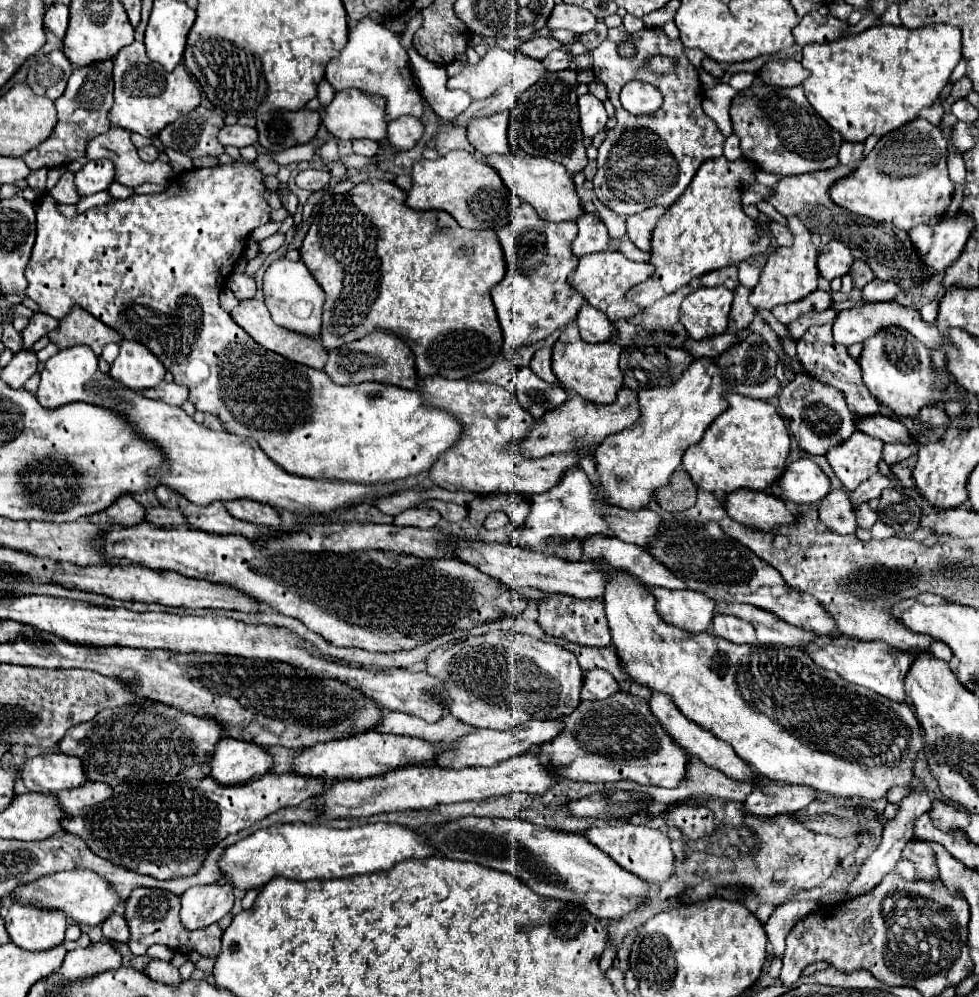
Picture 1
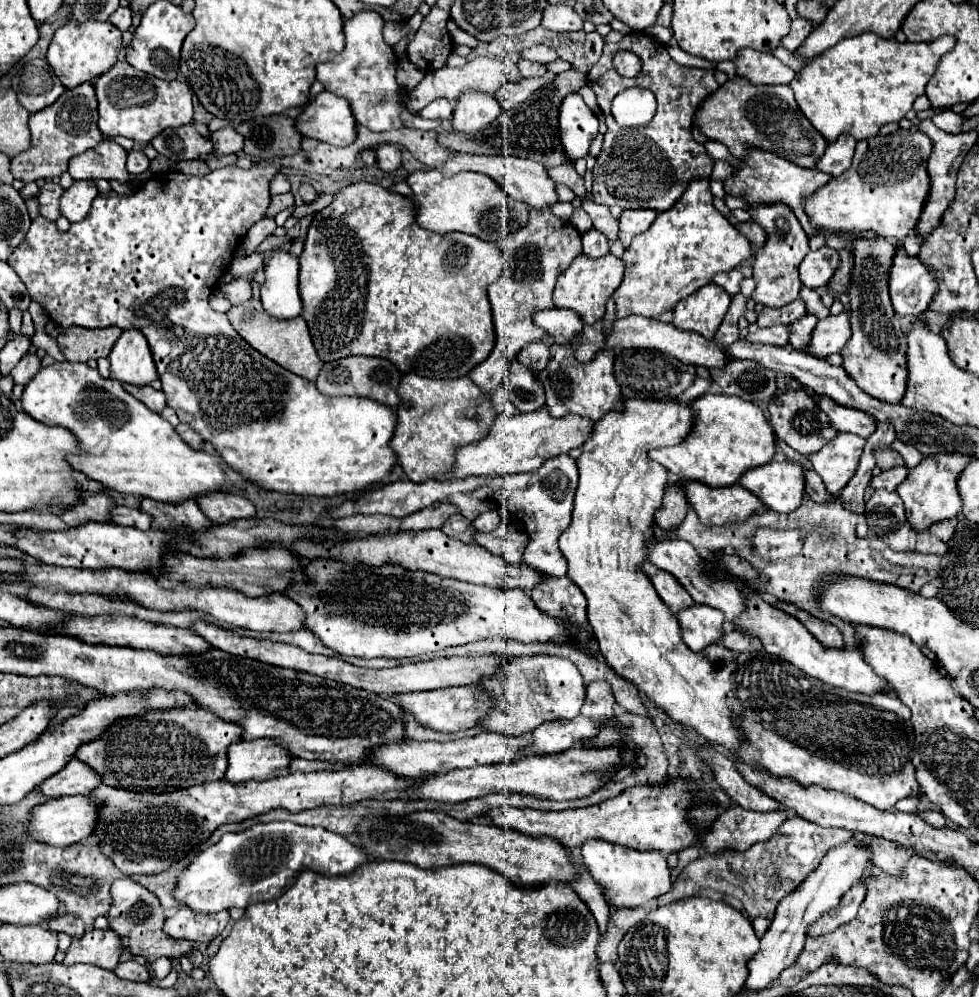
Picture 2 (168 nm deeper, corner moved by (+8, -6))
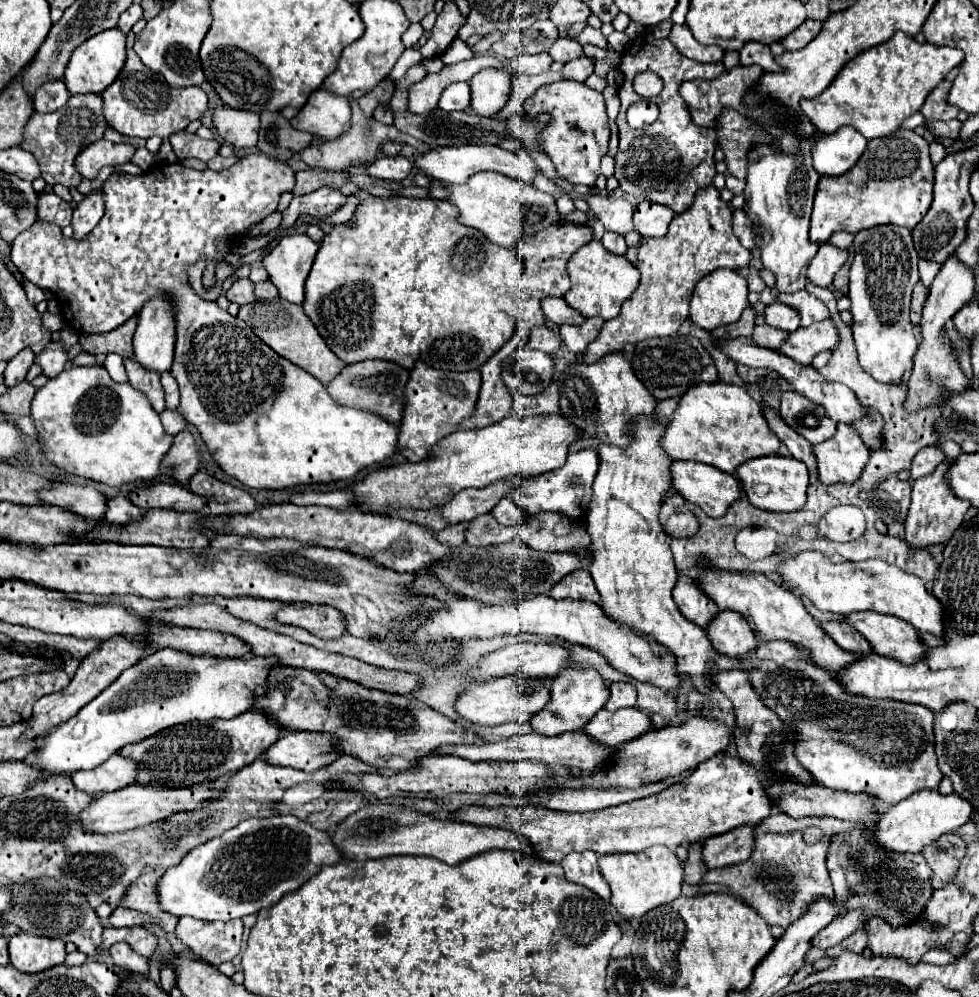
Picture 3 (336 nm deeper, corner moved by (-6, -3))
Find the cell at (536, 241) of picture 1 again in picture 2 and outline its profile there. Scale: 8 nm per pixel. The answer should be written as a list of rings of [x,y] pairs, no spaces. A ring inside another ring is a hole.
[[[532,211],[528,225],[516,233],[510,233],[506,239],[498,241],[498,245],[504,251],[504,255],[508,255],[508,267],[504,275],[488,287],[498,341],[488,359],[484,359],[478,367],[470,371],[470,379],[480,387],[480,391],[488,399],[494,399],[496,387],[504,381],[508,361],[514,359],[526,343],[546,337],[546,331],[536,327],[532,315],[536,311],[554,307],[552,291],[558,275],[566,271],[572,259],[582,253],[582,241],[578,229],[570,221],[558,219],[548,211]]]

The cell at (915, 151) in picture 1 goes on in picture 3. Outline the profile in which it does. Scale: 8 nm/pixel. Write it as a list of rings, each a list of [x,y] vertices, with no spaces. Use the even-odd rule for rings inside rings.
[[[898,130],[884,138],[868,142],[864,156],[842,176],[822,176],[818,182],[810,240],[826,242],[830,234],[846,230],[856,234],[880,224],[894,224],[912,230],[932,204],[934,164],[928,142],[912,130]]]

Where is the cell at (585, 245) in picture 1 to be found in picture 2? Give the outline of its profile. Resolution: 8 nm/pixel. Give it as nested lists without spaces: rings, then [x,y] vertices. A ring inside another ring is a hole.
[[[596,229],[582,233],[582,243],[584,243],[584,255],[588,257],[604,257],[610,253],[610,243],[606,235],[602,235]]]

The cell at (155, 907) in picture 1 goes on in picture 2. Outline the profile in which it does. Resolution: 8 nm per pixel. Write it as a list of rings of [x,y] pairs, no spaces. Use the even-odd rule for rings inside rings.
[[[118,879],[112,885],[112,897],[114,897],[114,903],[112,903],[110,913],[108,913],[108,925],[110,925],[110,929],[114,929],[122,937],[124,945],[130,949],[132,955],[146,957],[146,961],[148,961],[146,967],[148,967],[152,979],[154,979],[154,971],[152,971],[154,959],[158,959],[162,955],[164,957],[182,957],[184,953],[192,951],[190,941],[176,941],[162,931],[164,913],[162,913],[160,901],[156,899],[156,895],[146,891],[142,885],[134,883],[132,879]]]

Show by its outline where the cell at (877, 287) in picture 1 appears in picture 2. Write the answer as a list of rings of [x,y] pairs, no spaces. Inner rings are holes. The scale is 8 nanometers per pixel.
[[[898,247],[890,269],[890,297],[894,311],[918,317],[928,309],[936,291],[938,283],[934,275],[920,263],[920,259],[906,255],[906,251]]]

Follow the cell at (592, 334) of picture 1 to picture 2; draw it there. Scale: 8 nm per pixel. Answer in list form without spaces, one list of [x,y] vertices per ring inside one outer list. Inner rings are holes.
[[[546,309],[534,313],[534,323],[542,329],[546,329],[548,335],[552,335],[558,343],[570,341],[574,335],[578,335],[584,327],[582,319],[574,311],[568,309]]]

